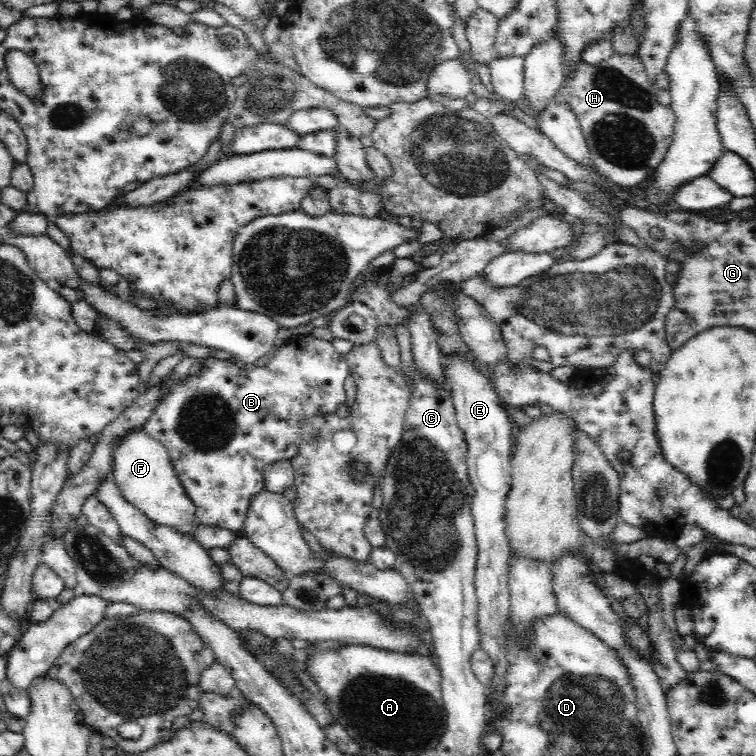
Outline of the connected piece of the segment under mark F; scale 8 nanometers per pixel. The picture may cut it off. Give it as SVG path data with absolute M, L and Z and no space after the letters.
M142 424L128 428L113 443L112 473L124 498L155 524L163 524L186 535L194 522L194 504L186 497L164 446L152 438Z

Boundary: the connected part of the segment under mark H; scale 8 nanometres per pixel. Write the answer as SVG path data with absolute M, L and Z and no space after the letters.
M613 53L596 64L575 60L568 64L562 84L550 101L557 106L568 104L580 123L597 170L612 184L627 189L660 166L673 141L676 114L670 106L658 103L656 92L656 86L648 83L641 59Z

